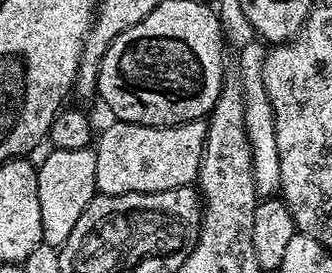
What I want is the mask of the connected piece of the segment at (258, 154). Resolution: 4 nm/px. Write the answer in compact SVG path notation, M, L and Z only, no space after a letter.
M254 41L245 43L243 51L239 54L237 77L241 80L245 100L245 132L253 156L255 193L259 196L275 196L279 194L281 184L281 156L277 156L277 128L273 116L273 104L269 104L269 92L265 92L265 80L263 79L263 61L267 50L262 41Z

